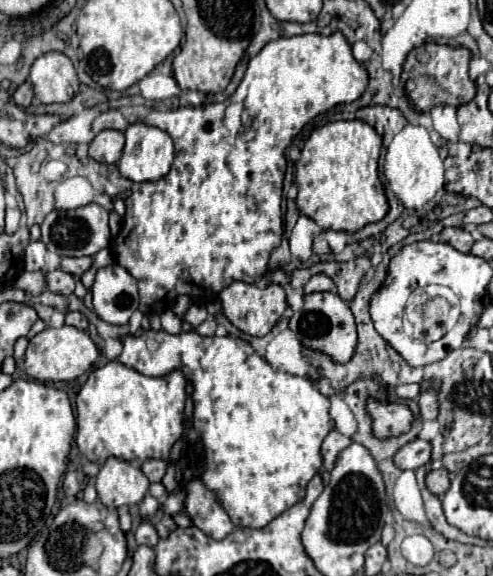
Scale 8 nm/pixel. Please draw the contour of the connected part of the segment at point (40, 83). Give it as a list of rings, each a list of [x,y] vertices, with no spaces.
[[[63,53],[41,55],[33,63],[29,79],[33,83],[35,97],[45,105],[71,101],[69,87],[73,91],[77,91],[77,87],[79,87],[73,63]]]

